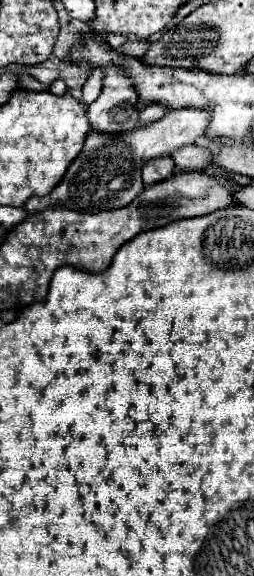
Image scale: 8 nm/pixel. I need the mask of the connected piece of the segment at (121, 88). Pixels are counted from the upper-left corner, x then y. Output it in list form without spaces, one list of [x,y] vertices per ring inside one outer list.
[[[108,69],[100,97],[88,105],[88,119],[94,129],[118,133],[138,121],[138,95],[126,69]]]

